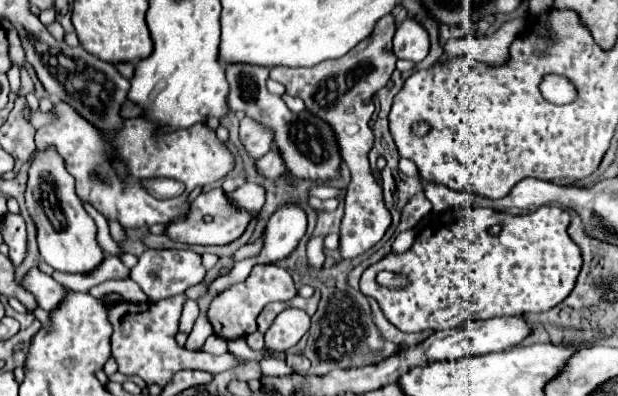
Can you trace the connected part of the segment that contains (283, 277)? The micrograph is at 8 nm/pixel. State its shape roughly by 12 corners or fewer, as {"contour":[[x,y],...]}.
{"contour":[[255,266],[209,306],[225,340],[257,330],[269,302],[297,294],[281,266]]}

